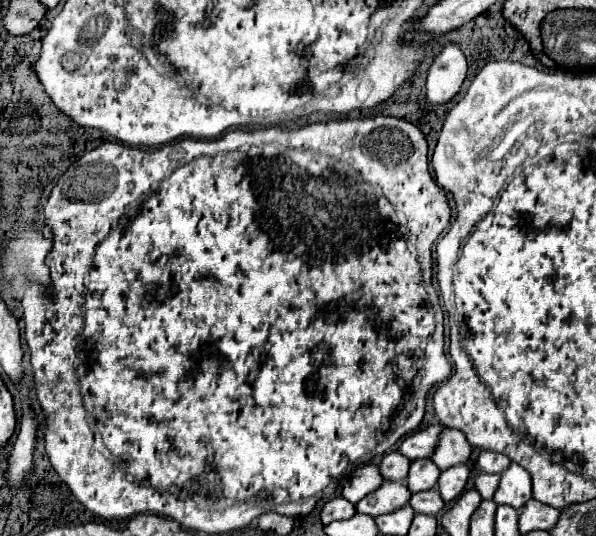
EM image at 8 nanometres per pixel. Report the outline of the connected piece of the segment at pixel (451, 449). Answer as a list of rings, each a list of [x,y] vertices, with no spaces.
[[[444,428],[430,460],[440,470],[446,470],[456,464],[466,464],[466,460],[470,458],[470,452],[472,452],[472,446],[468,444],[468,440],[462,432],[456,432],[452,428]]]

